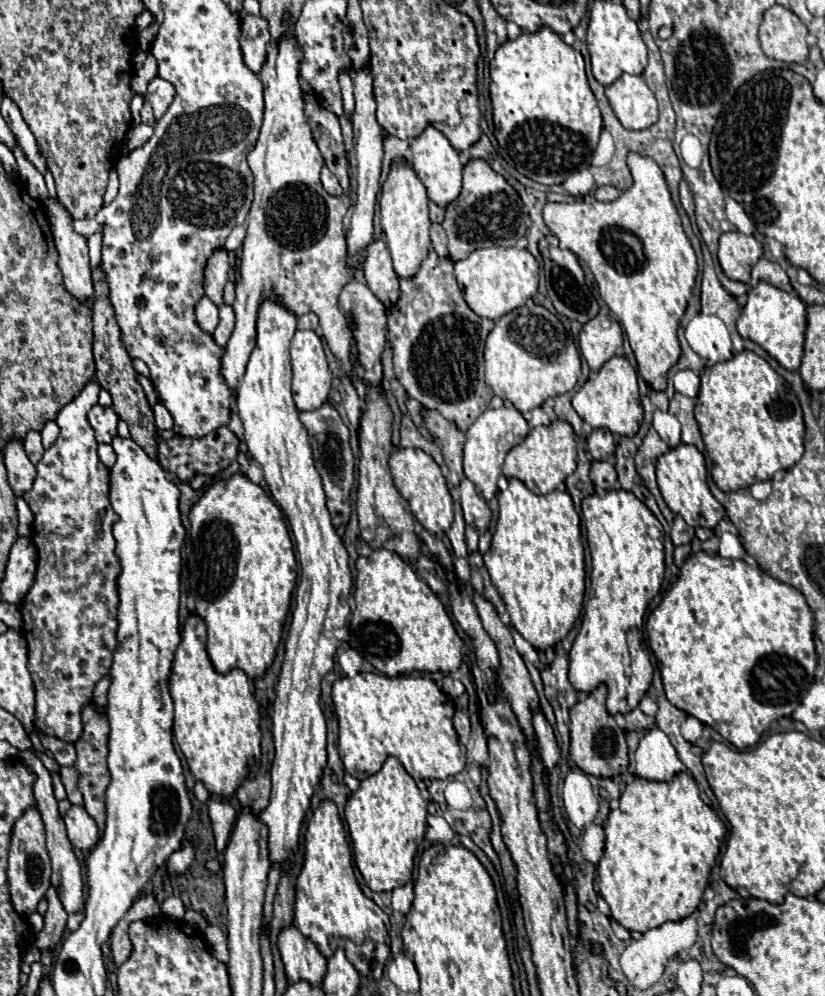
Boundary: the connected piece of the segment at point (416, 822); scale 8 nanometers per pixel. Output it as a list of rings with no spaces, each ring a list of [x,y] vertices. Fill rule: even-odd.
[[[388,757],[382,769],[364,779],[348,797],[346,821],[354,845],[354,861],[372,891],[392,891],[412,879],[414,855],[426,831],[426,801],[414,779],[396,757]]]

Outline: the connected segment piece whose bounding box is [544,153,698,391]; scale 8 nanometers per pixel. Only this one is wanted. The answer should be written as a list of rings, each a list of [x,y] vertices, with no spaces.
[[[630,153],[628,167],[632,171],[634,183],[616,201],[606,203],[584,197],[572,203],[546,203],[546,225],[560,239],[562,249],[574,251],[590,267],[598,283],[602,301],[616,315],[616,321],[628,335],[630,347],[638,361],[640,375],[654,391],[664,391],[666,375],[680,357],[680,343],[676,331],[684,315],[686,303],[692,295],[692,287],[698,275],[698,263],[696,253],[682,229],[680,215],[670,199],[664,173],[660,171],[658,163],[652,157]]]

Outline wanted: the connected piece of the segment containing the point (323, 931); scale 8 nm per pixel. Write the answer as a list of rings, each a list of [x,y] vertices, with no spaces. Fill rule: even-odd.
[[[330,799],[320,801],[306,827],[304,863],[296,879],[294,925],[318,945],[324,957],[344,947],[350,963],[360,975],[370,979],[382,977],[384,963],[390,957],[390,919],[358,887],[346,829],[336,803]]]

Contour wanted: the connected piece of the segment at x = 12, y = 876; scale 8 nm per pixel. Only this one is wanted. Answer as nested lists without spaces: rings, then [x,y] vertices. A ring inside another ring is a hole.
[[[28,807],[12,829],[12,845],[8,855],[8,885],[14,909],[20,915],[34,913],[38,901],[50,887],[50,857],[44,843],[44,823],[36,807]]]

